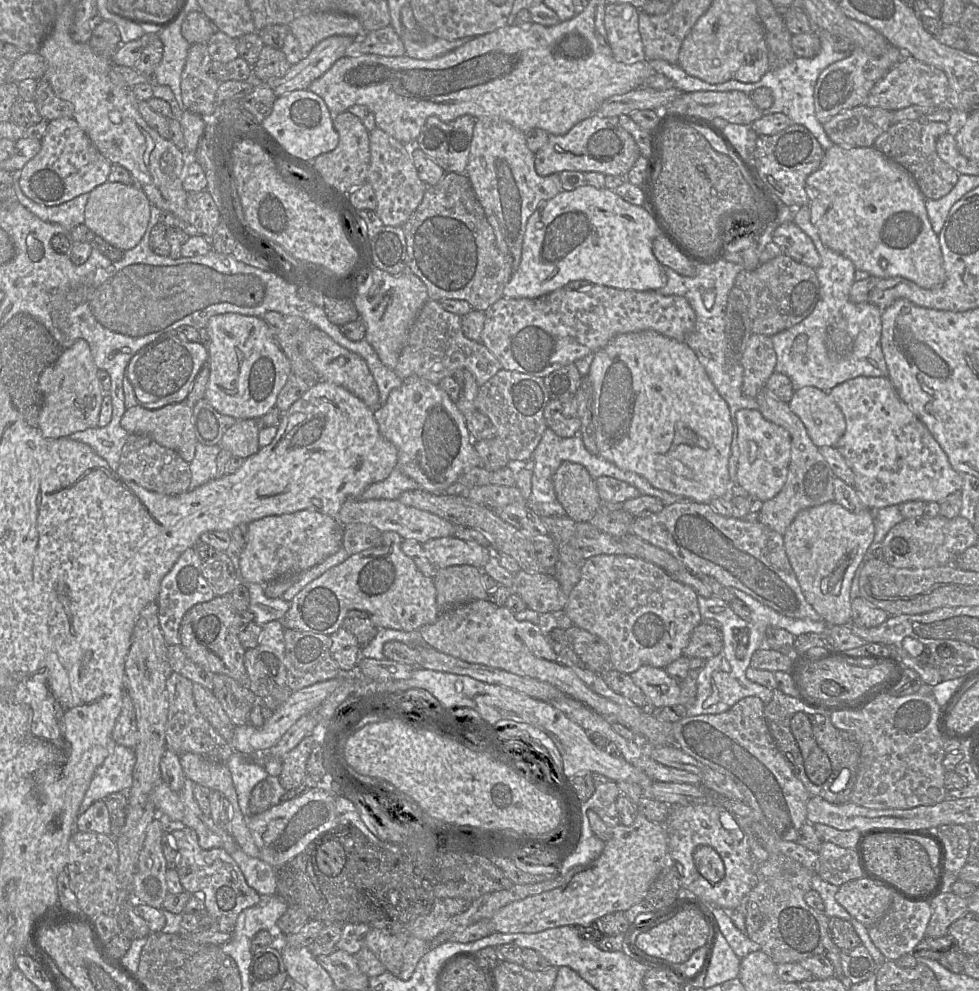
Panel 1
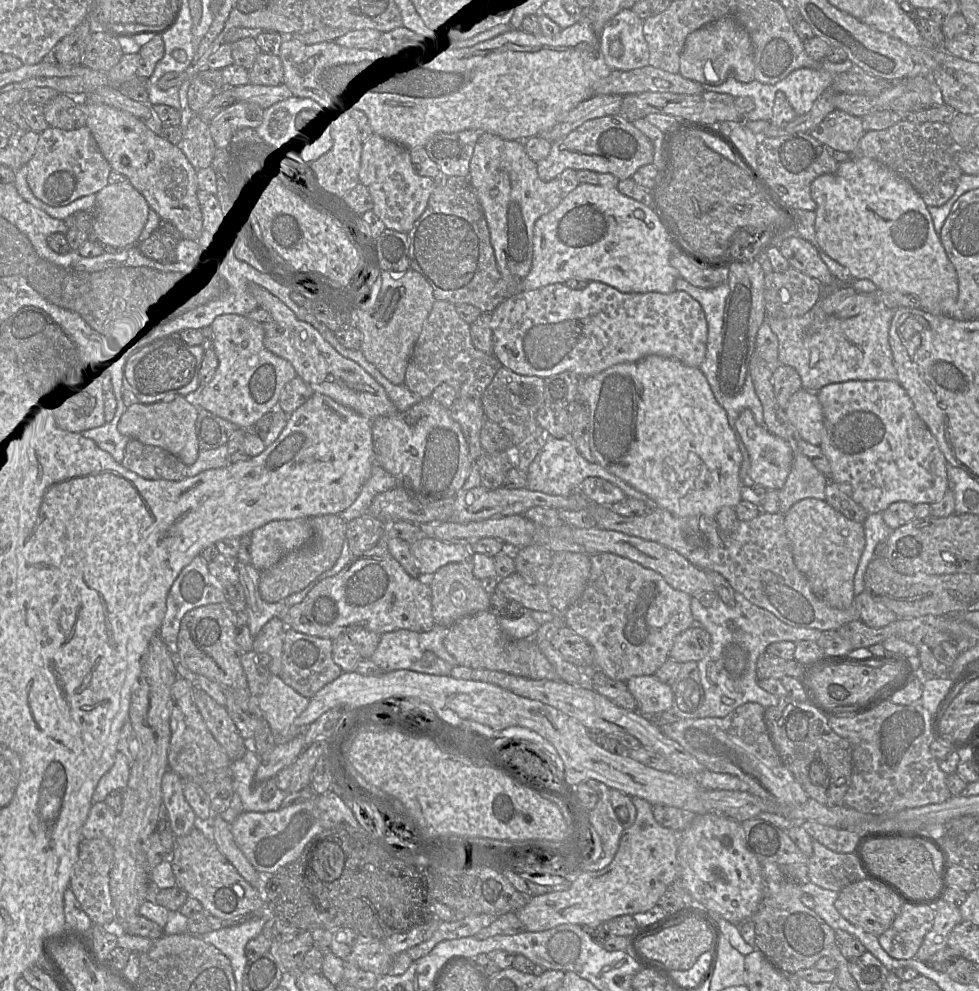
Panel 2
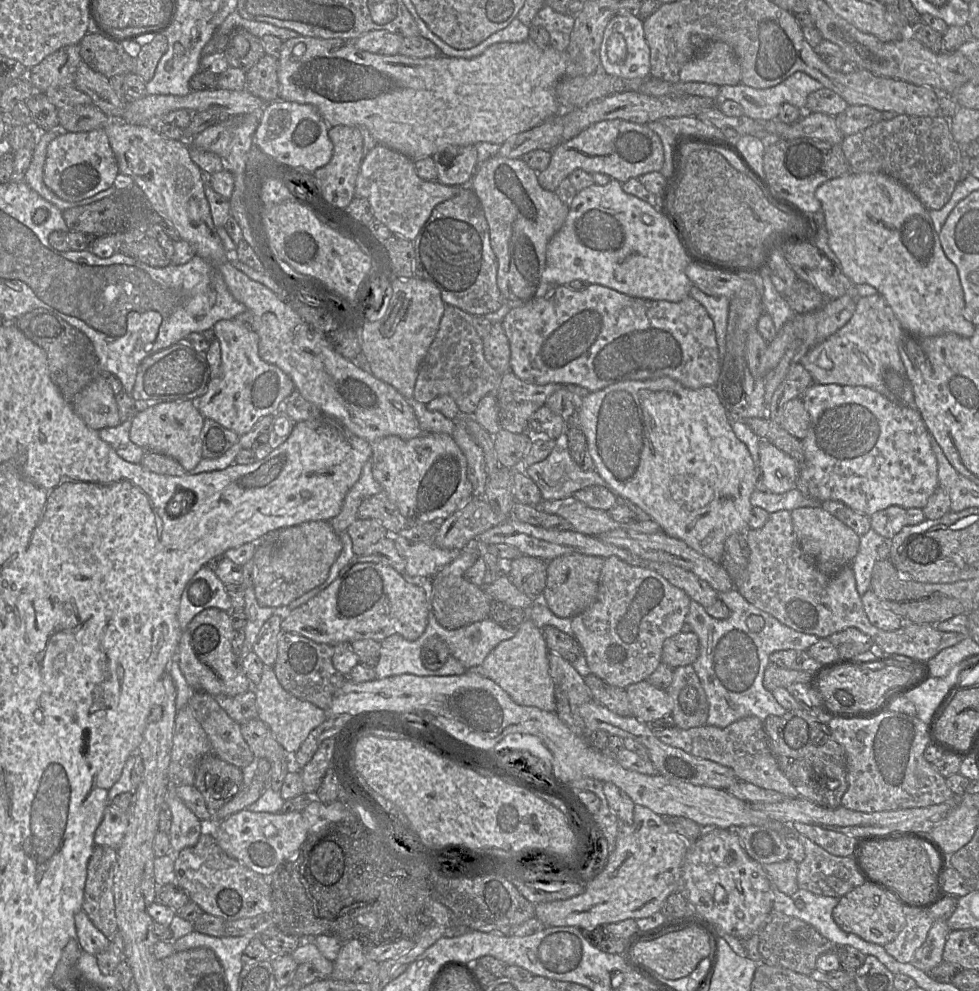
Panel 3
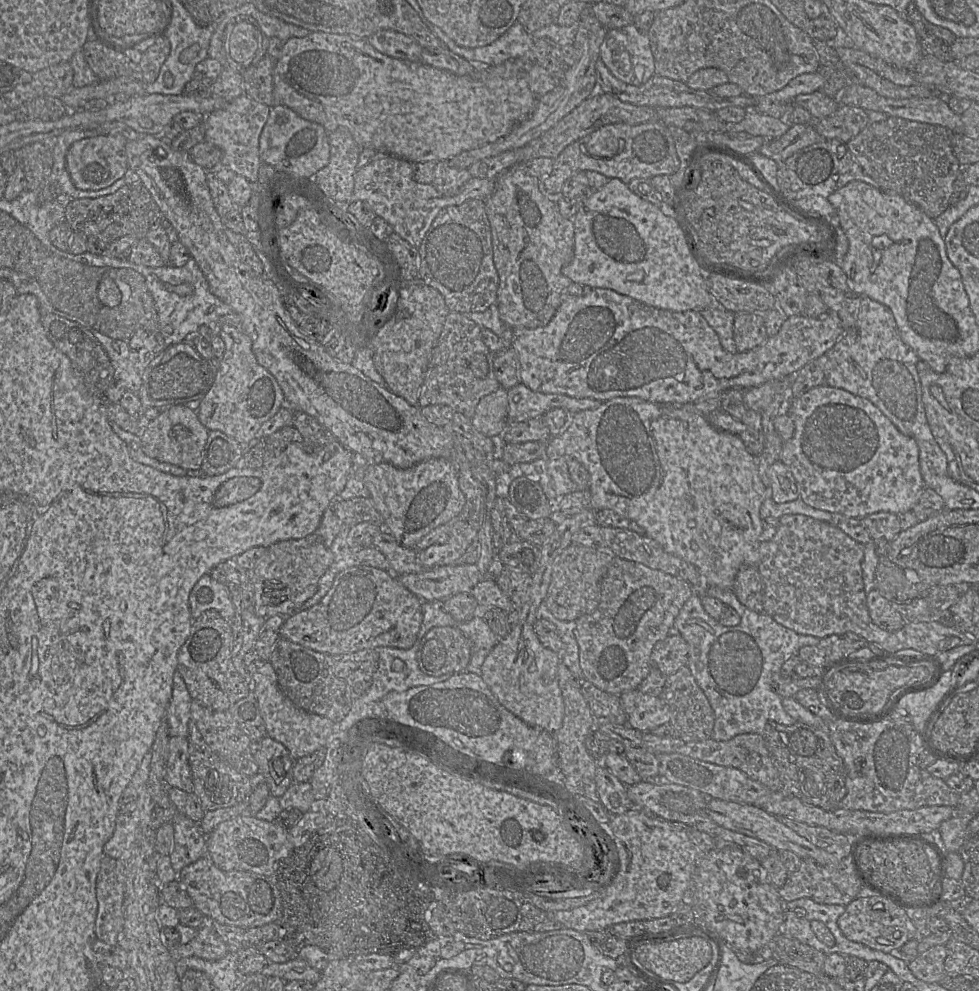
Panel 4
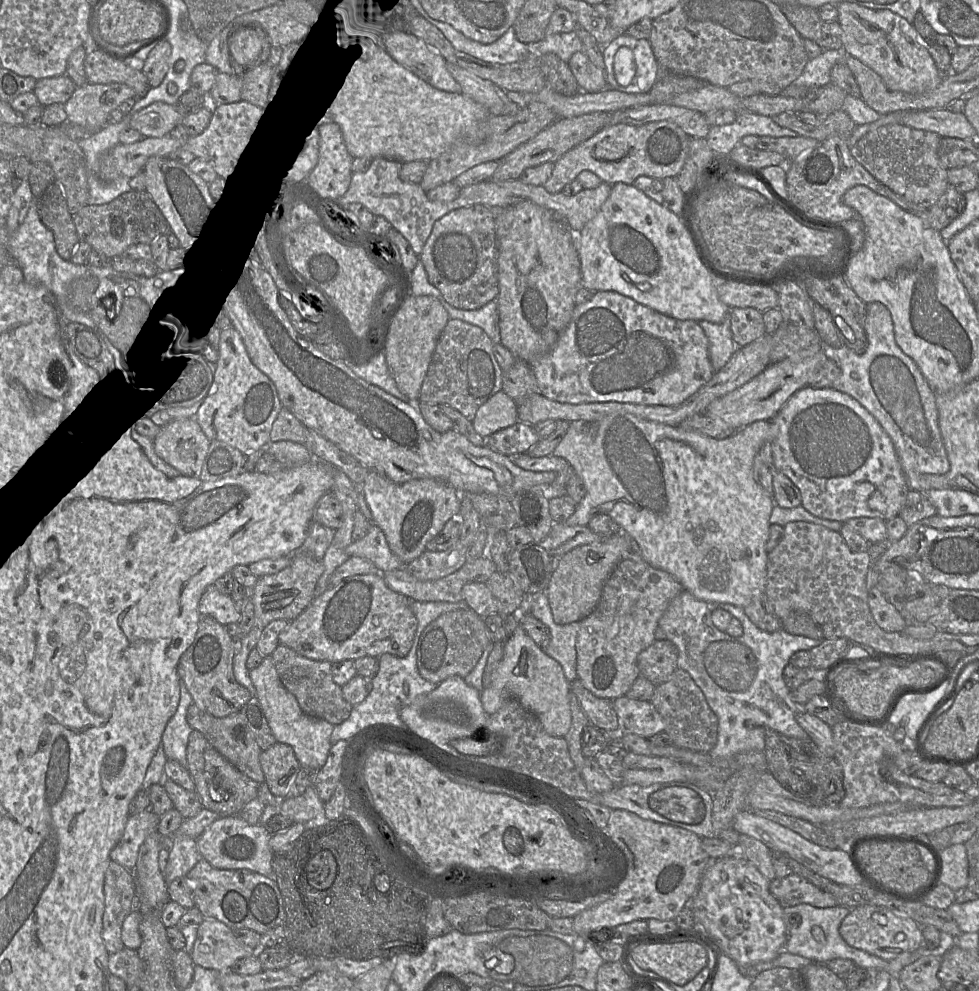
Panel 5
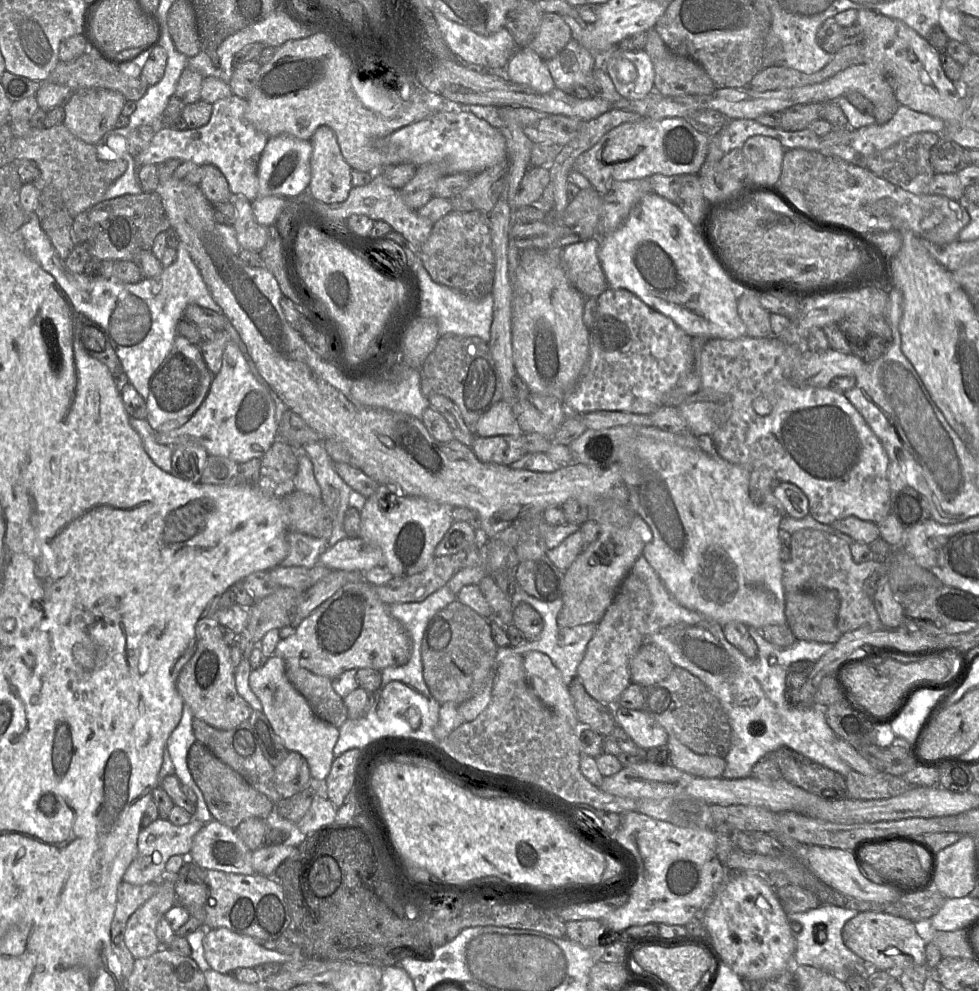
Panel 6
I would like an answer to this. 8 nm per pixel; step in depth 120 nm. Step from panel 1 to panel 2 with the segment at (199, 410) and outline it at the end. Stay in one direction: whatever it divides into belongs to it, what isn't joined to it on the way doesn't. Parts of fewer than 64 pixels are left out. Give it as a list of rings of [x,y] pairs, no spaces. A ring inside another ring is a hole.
[[[199,409],[196,420],[199,449],[212,450],[225,445],[236,429],[239,428],[232,422],[220,418],[205,409]]]

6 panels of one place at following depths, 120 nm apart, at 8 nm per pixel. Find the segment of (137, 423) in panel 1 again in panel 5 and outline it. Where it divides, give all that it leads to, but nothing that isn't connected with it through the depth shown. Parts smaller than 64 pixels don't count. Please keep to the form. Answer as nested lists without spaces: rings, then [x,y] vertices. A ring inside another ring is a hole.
[[[194,418],[179,419],[161,428],[153,442],[155,453],[167,464],[177,469],[181,475],[199,478],[207,455],[210,440],[205,436]]]

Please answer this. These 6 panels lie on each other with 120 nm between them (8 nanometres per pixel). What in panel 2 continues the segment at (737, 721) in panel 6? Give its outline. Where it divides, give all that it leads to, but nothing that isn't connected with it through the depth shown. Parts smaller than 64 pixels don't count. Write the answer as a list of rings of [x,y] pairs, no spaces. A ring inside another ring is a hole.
[[[735,591],[736,605],[727,606],[717,597],[711,607],[703,606],[692,597],[691,612],[695,621],[703,624],[710,634],[711,646],[703,659],[698,661],[700,680],[705,692],[704,704],[698,717],[723,718],[734,709],[747,702],[756,702],[764,708],[776,706],[779,697],[758,685],[757,660],[767,647],[779,641],[792,641],[797,644],[803,640],[817,641],[822,631],[794,627],[777,618],[770,611],[751,603],[743,594]]]

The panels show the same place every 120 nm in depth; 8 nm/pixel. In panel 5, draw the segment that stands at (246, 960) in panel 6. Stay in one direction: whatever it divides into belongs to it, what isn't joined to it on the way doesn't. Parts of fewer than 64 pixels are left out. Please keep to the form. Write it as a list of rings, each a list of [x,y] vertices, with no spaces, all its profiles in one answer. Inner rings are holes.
[[[205,918],[199,925],[190,956],[195,965],[227,972],[231,971],[236,961],[256,953],[243,946],[230,927],[214,918]]]

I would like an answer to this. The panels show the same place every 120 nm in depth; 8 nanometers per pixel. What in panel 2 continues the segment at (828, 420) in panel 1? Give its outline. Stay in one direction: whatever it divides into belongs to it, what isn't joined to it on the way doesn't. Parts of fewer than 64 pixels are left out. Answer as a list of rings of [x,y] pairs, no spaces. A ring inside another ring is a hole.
[[[803,388],[795,392],[785,412],[803,440],[812,445],[820,445],[823,439],[824,415],[815,392]]]

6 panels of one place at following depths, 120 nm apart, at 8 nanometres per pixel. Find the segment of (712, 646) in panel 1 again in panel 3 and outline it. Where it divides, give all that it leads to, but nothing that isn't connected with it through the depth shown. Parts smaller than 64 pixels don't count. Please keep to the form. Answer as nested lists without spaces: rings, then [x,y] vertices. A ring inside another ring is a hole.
[[[693,631],[679,632],[663,643],[661,662],[672,668],[692,665],[700,652],[699,638]]]

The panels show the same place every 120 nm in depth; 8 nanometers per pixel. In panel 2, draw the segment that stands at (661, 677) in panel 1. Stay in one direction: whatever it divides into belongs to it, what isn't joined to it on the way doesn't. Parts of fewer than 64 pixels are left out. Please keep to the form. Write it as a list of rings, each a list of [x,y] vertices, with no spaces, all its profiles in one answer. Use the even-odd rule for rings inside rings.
[[[655,675],[634,676],[626,681],[629,691],[637,701],[638,711],[643,715],[662,712],[672,708],[673,694],[670,685],[661,682]]]

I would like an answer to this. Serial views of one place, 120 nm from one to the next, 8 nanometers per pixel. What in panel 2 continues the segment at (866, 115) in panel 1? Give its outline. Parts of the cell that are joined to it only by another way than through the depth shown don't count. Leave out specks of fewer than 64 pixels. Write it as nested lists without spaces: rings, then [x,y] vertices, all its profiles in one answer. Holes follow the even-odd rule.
[[[834,110],[810,131],[811,136],[833,150],[851,153],[858,145],[865,130],[861,117]]]

